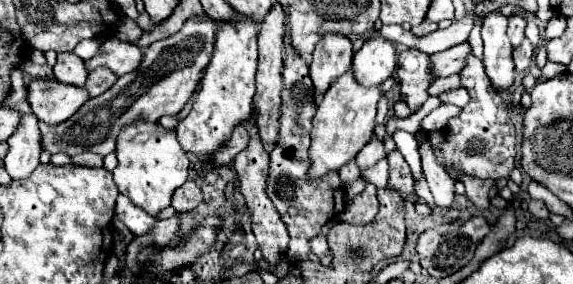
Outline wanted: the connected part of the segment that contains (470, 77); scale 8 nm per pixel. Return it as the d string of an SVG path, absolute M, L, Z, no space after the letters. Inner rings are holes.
M469 56L467 66L461 70L461 84L469 88L471 102L463 108L463 112L449 120L445 132L449 130L447 140L439 146L433 146L437 162L441 166L451 164L457 170L465 170L477 178L507 178L516 167L516 132L513 122L509 120L509 110L505 100L497 90L493 90L489 76L485 74L483 62L475 56Z

